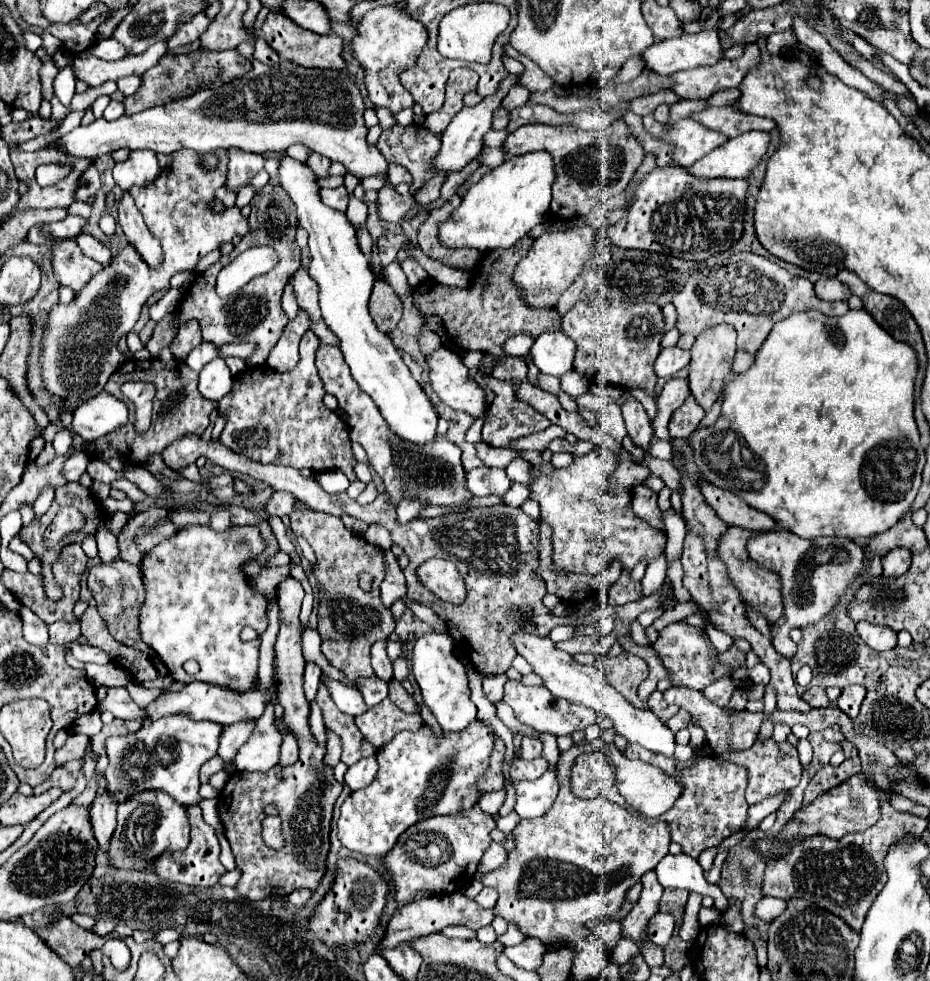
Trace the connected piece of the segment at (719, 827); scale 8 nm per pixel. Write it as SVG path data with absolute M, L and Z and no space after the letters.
M628 744L624 754L630 760L646 760L658 768L664 768L664 772L676 776L682 784L682 794L676 800L672 812L666 812L660 820L670 824L672 842L680 844L684 854L698 858L704 850L718 846L722 840L746 826L748 804L744 800L744 790L748 784L748 772L744 766L726 762L718 754L704 752L698 760L692 762L690 768L678 770L678 760L674 756L650 752L640 744Z

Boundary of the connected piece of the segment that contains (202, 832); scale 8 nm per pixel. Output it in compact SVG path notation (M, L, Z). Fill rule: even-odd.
M198 805L187 807L188 822L191 826L190 844L184 852L176 852L176 856L164 856L164 860L156 860L156 868L152 868L160 878L170 882L182 882L188 886L214 886L218 878L226 872L220 862L220 844L214 830L204 822L202 810Z

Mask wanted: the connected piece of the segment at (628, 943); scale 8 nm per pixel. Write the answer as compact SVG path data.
M618 940L616 942L616 946L610 950L610 962L614 962L614 964L624 964L624 962L628 962L634 954L638 952L638 946L636 946L636 942L634 940Z

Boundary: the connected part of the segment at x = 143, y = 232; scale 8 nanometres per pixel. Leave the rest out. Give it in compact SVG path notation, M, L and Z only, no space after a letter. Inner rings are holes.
M124 192L124 198L118 202L118 222L120 222L128 242L140 254L140 258L152 270L156 270L162 264L162 246L146 228L144 218L142 218L140 210L136 208L136 204L128 192Z

